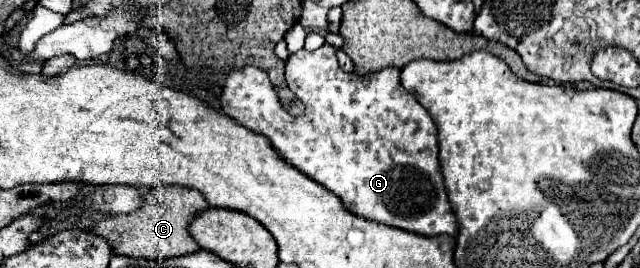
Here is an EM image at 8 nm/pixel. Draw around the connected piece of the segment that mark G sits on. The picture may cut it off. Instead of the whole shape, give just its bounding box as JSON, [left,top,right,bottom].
[220,44,456,236]

